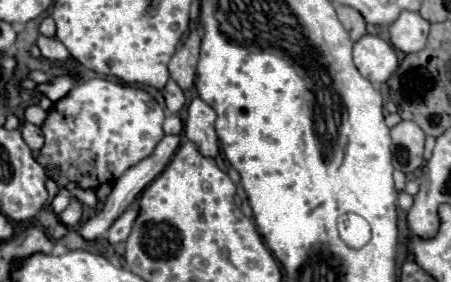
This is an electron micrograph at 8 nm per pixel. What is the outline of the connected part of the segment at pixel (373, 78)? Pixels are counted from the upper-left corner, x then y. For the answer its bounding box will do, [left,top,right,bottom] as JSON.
[354,34,398,84]

